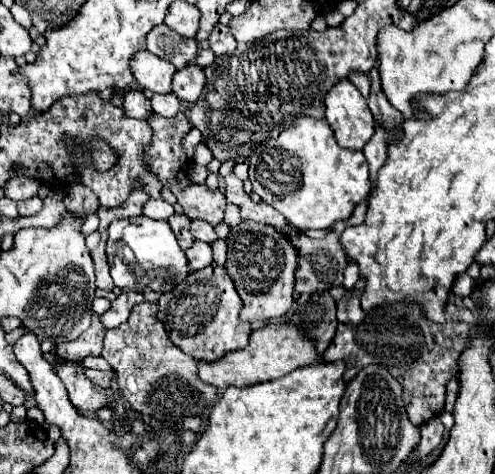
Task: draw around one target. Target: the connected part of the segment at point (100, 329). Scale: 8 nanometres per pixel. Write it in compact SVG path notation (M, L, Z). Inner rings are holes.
M98 314L92 316L92 326L82 332L72 342L62 342L56 346L56 354L64 360L84 360L86 356L100 356L102 340L104 340L104 326L98 320Z

